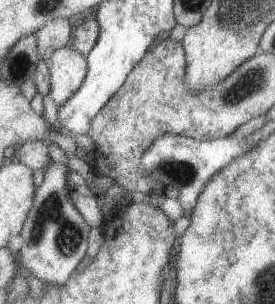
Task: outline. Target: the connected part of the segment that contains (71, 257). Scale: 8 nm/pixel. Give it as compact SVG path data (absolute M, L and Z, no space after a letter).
M52 162L45 170L46 179L38 188L34 197L34 205L30 209L28 219L21 231L23 245L18 253L18 263L24 271L42 282L64 284L86 257L88 251L88 235L91 225L74 201L70 199L71 188L69 176L71 170L64 163Z

